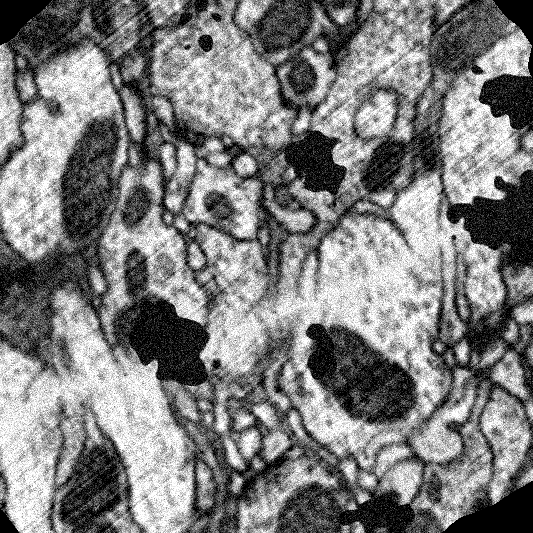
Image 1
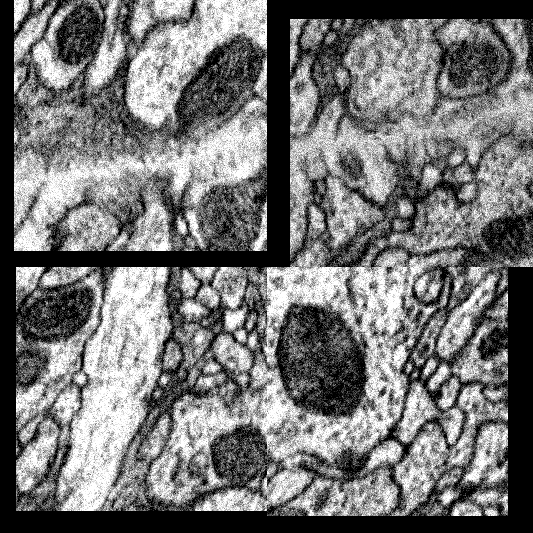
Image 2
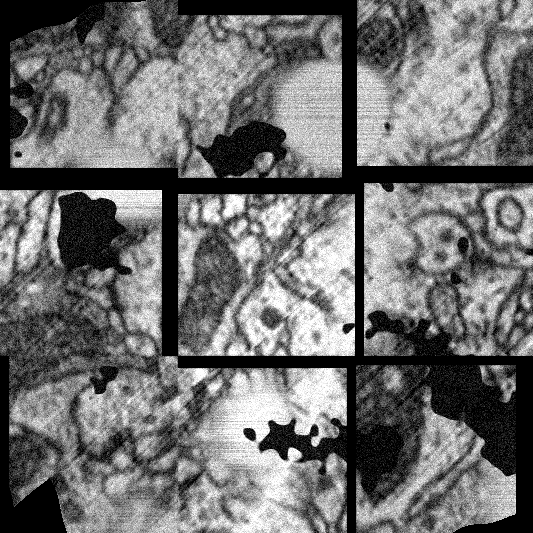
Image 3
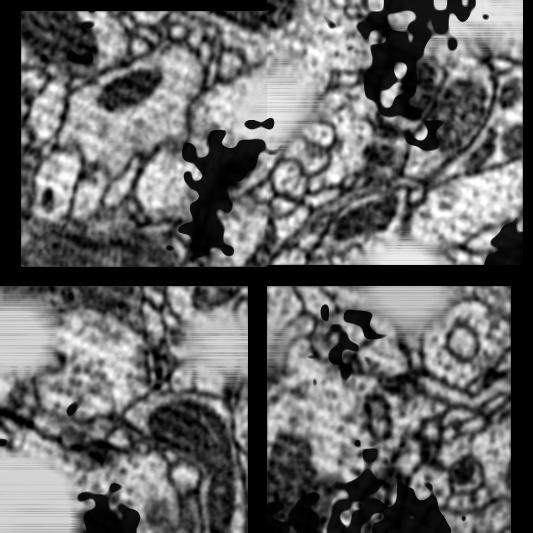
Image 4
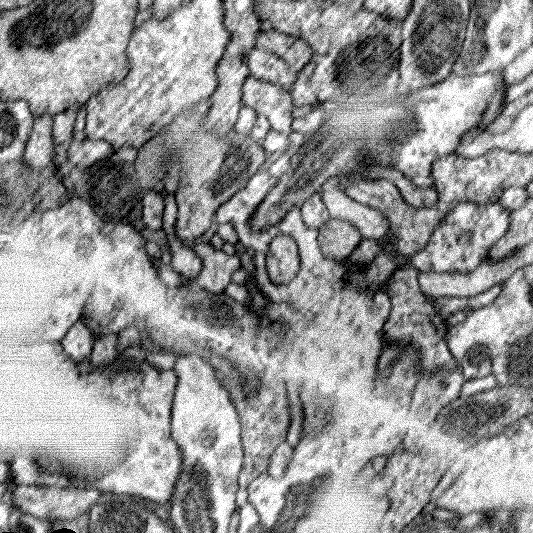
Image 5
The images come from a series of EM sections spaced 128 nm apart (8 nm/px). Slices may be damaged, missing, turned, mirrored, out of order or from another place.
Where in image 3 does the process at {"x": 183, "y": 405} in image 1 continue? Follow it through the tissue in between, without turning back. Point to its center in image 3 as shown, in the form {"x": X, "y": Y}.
{"x": 169, "y": 366}

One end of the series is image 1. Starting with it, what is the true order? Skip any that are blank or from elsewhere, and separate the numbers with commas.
1, 2, 3, 4, 5

